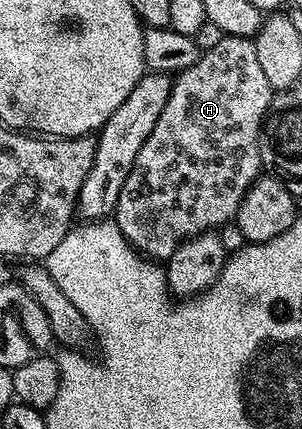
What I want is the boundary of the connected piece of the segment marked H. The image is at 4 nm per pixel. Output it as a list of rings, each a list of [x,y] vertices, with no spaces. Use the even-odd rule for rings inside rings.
[[[224,34],[217,46],[206,49],[195,64],[174,77],[169,102],[165,102],[157,126],[145,138],[145,146],[141,146],[133,170],[129,170],[125,186],[121,186],[113,213],[113,223],[136,252],[165,262],[189,238],[234,221],[245,194],[264,171],[259,137],[263,135],[263,121],[271,111],[272,99],[269,81],[257,59],[255,41],[246,36]]]

